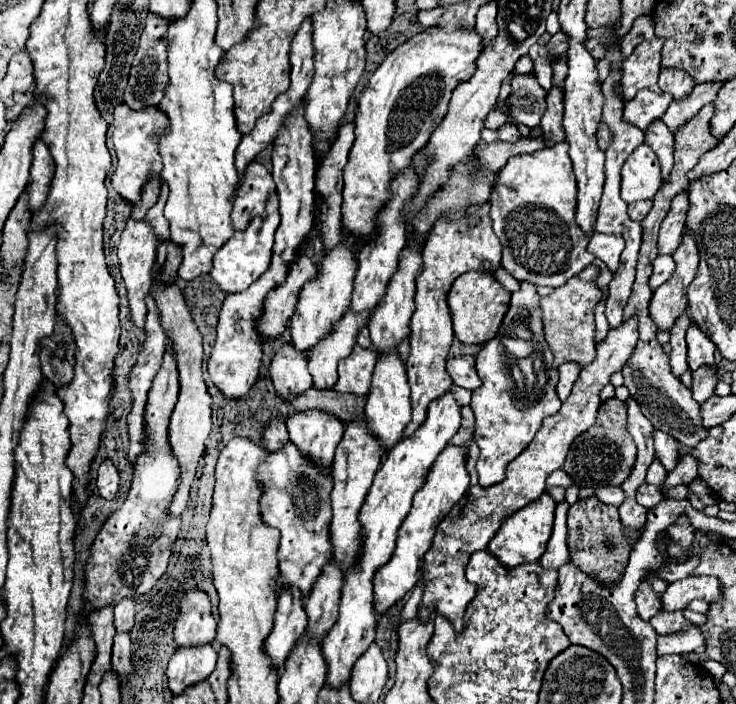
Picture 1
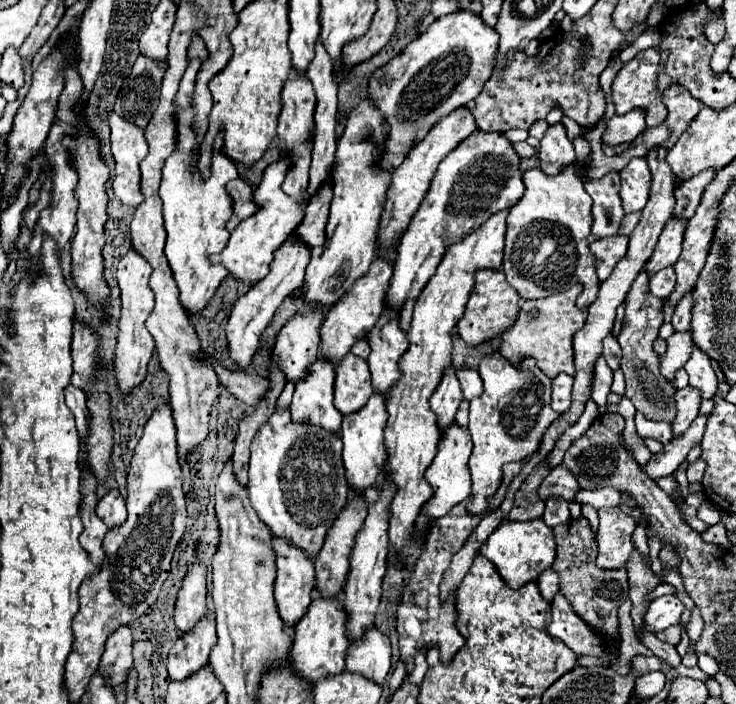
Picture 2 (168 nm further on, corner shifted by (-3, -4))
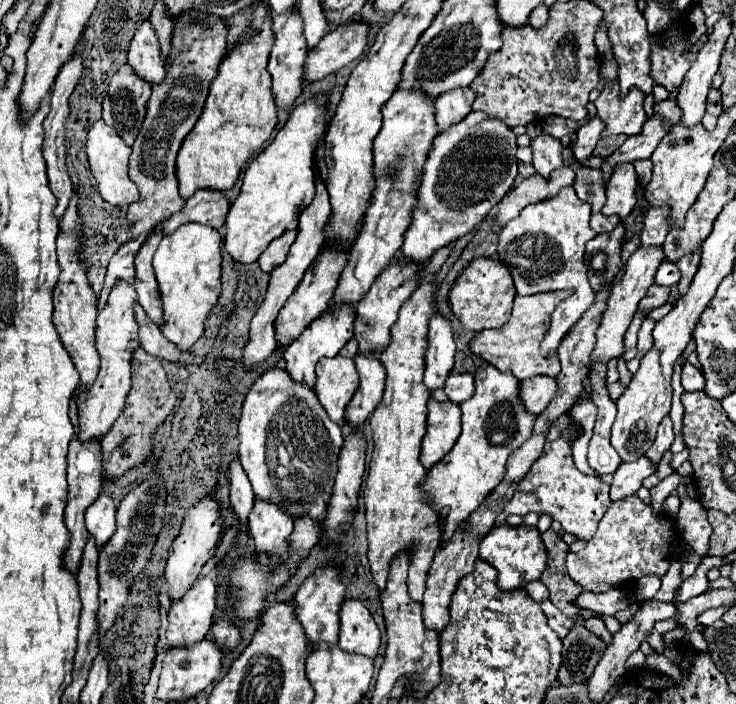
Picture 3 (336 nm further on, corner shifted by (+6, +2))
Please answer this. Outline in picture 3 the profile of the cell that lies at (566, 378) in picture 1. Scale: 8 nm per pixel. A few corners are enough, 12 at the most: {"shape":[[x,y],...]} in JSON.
{"shape":[[553,376],[521,382],[523,404],[541,414],[557,392]]}

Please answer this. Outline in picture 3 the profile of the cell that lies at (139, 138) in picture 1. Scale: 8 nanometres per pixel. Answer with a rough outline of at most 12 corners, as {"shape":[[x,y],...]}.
{"shape":[[97,120],[87,156],[105,202],[139,200],[127,176],[131,146]]}

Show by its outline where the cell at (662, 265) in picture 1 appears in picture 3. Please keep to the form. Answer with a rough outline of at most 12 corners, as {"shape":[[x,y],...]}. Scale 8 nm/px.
{"shape":[[671,262],[657,268],[655,284],[675,286],[679,268]]}

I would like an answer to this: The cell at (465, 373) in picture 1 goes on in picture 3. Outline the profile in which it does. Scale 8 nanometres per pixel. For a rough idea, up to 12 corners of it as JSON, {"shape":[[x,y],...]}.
{"shape":[[469,372],[449,374],[445,394],[461,404],[473,396]]}

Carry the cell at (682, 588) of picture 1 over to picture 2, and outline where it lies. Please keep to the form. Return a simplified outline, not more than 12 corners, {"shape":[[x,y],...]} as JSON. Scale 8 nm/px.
{"shape":[[674,594],[660,596],[644,614],[652,634],[678,624],[684,606]]}

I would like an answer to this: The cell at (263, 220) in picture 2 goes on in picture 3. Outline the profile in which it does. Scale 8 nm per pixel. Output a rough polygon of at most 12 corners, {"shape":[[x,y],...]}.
{"shape":[[295,106],[247,166],[223,226],[235,262],[257,262],[313,200],[327,126]]}

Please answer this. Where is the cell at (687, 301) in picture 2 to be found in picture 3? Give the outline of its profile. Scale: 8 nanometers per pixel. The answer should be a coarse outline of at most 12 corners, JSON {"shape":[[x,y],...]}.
{"shape":[[701,252],[683,256],[677,262],[681,280],[677,284],[683,298],[699,270]]}

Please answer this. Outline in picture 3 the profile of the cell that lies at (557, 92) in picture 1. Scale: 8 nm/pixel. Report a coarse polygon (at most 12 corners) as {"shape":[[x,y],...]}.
{"shape":[[551,134],[531,142],[533,166],[547,178],[563,166],[563,144]]}

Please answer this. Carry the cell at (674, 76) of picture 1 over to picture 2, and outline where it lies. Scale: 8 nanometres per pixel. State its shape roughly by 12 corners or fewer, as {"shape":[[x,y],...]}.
{"shape":[[678,84],[662,98],[668,108],[664,124],[672,138],[660,146],[670,150],[692,118],[704,108]]}

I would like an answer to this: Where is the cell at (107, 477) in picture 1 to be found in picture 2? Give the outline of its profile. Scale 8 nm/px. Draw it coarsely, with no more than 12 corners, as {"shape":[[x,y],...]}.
{"shape":[[120,492],[100,498],[96,514],[108,528],[122,526],[126,506]]}

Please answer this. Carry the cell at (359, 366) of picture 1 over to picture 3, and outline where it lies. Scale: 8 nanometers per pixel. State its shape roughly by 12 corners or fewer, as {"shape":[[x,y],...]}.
{"shape":[[323,358],[315,394],[335,424],[359,376],[353,358]]}

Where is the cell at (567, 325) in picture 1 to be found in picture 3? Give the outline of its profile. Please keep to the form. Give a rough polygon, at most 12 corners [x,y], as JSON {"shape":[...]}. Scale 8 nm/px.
{"shape":[[573,293],[517,296],[507,324],[471,350],[519,380],[561,370],[539,342],[557,304]]}

